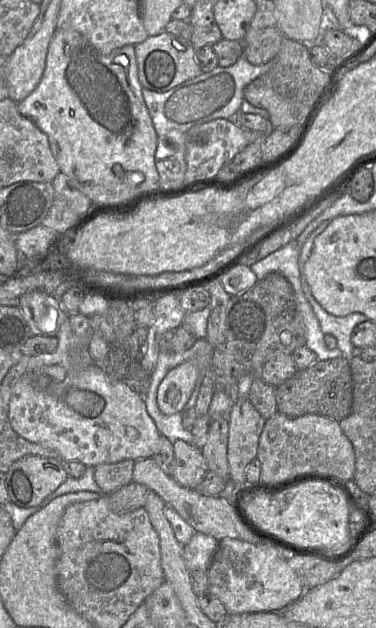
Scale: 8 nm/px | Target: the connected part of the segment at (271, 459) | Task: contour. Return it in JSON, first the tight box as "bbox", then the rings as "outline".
{"bbox":[253,412,355,490],"outline":[[[277,412],[265,422],[259,438],[257,458],[261,463],[261,475],[253,485],[264,490],[274,489],[306,473],[330,474],[344,481],[353,480],[355,474],[354,448],[340,424],[315,414],[290,418]]]}

